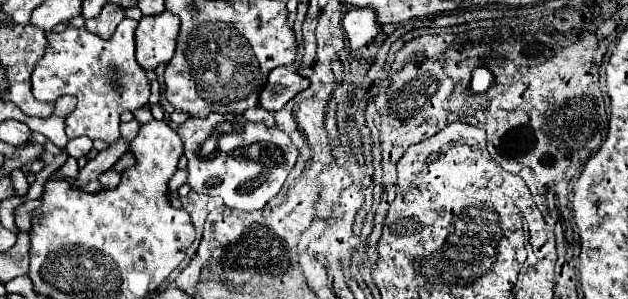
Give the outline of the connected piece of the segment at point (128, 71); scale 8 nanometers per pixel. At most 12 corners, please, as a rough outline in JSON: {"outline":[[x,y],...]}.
{"outline":[[137,20],[47,34],[33,96],[77,98],[69,138],[111,144],[147,104]]}

